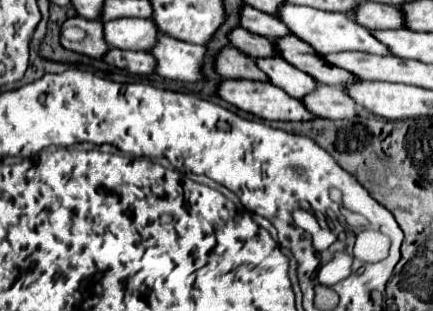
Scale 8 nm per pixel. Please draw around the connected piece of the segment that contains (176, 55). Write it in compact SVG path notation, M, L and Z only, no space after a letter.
M159 33L155 45L149 51L155 57L155 73L165 79L195 83L203 79L201 59L205 57L203 45L183 43Z

